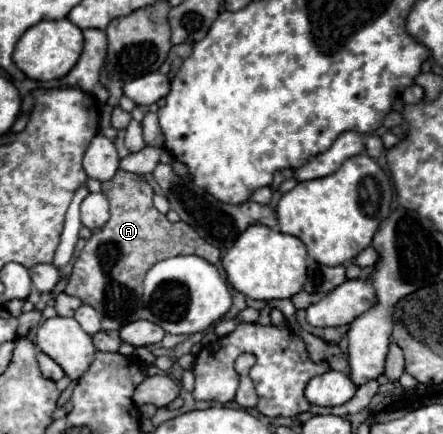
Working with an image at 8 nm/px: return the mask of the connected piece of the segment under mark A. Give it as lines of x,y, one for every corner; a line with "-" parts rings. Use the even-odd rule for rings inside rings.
118,170
102,184
100,192
108,198
110,220
86,240
64,292
92,306
102,316
102,330
110,332
140,318
142,280
152,264
178,254
196,254
216,264
220,260
220,250
208,244
186,222
168,222
168,218
154,208
154,192
140,174

